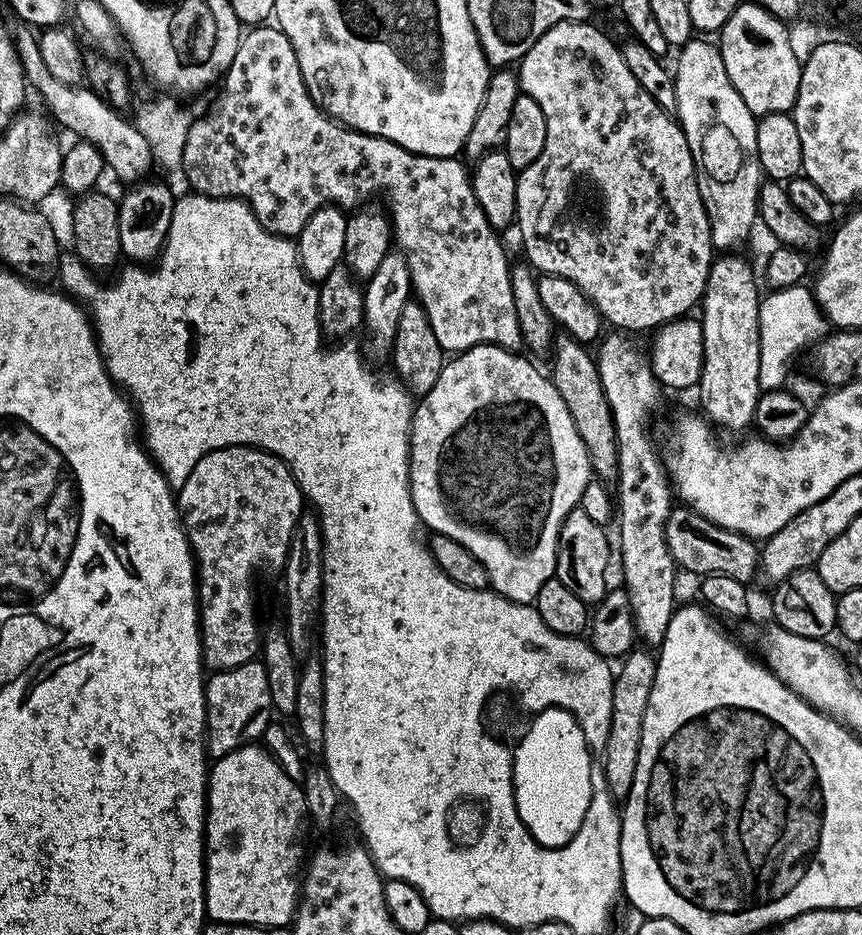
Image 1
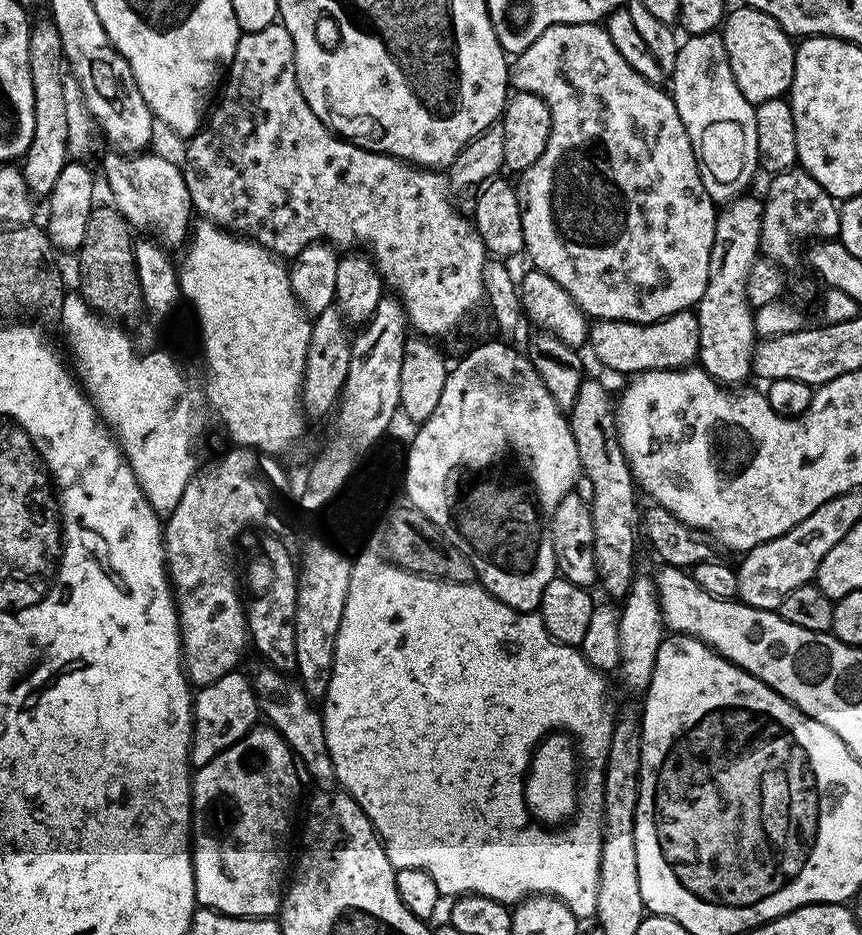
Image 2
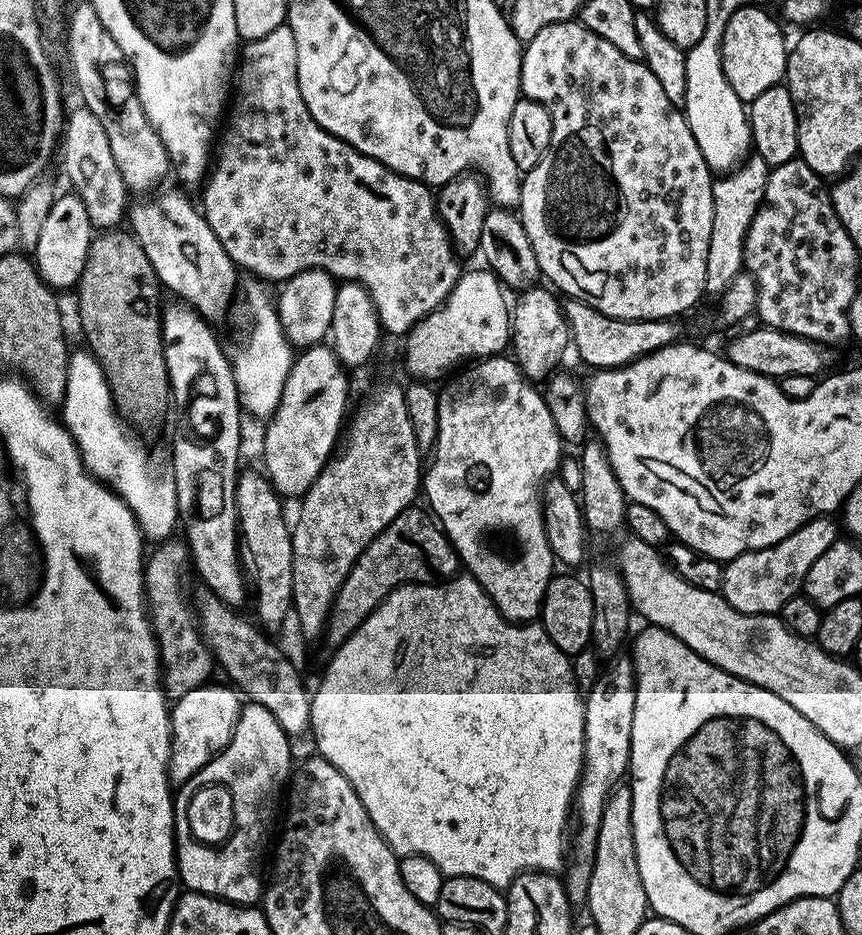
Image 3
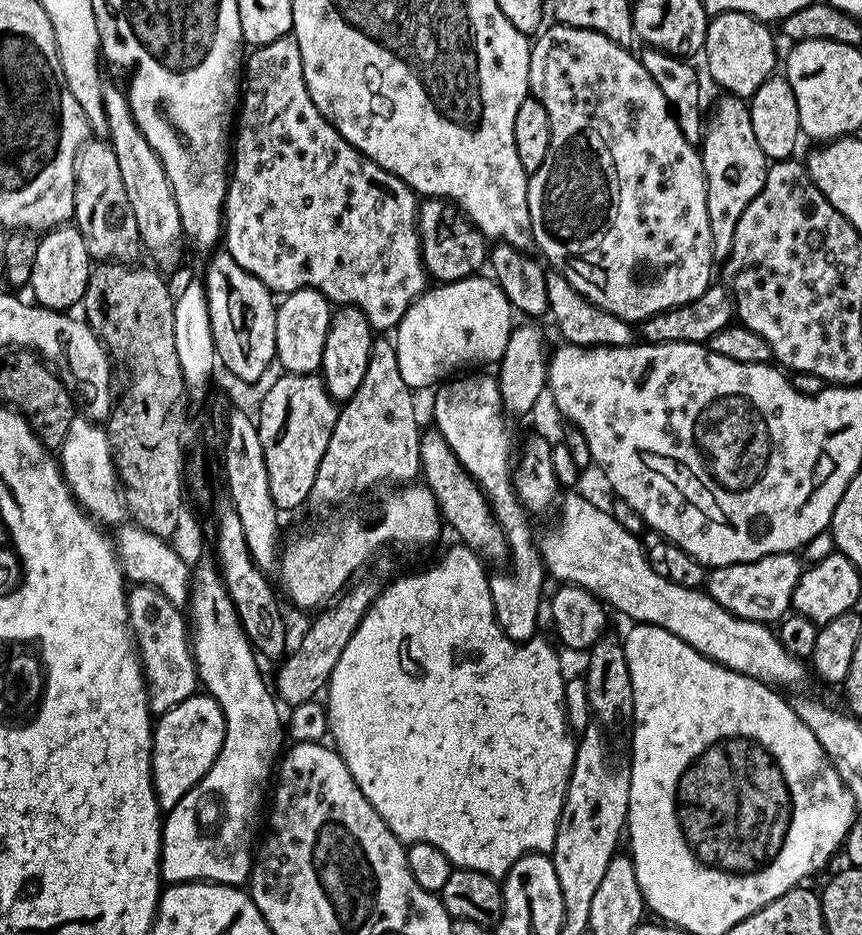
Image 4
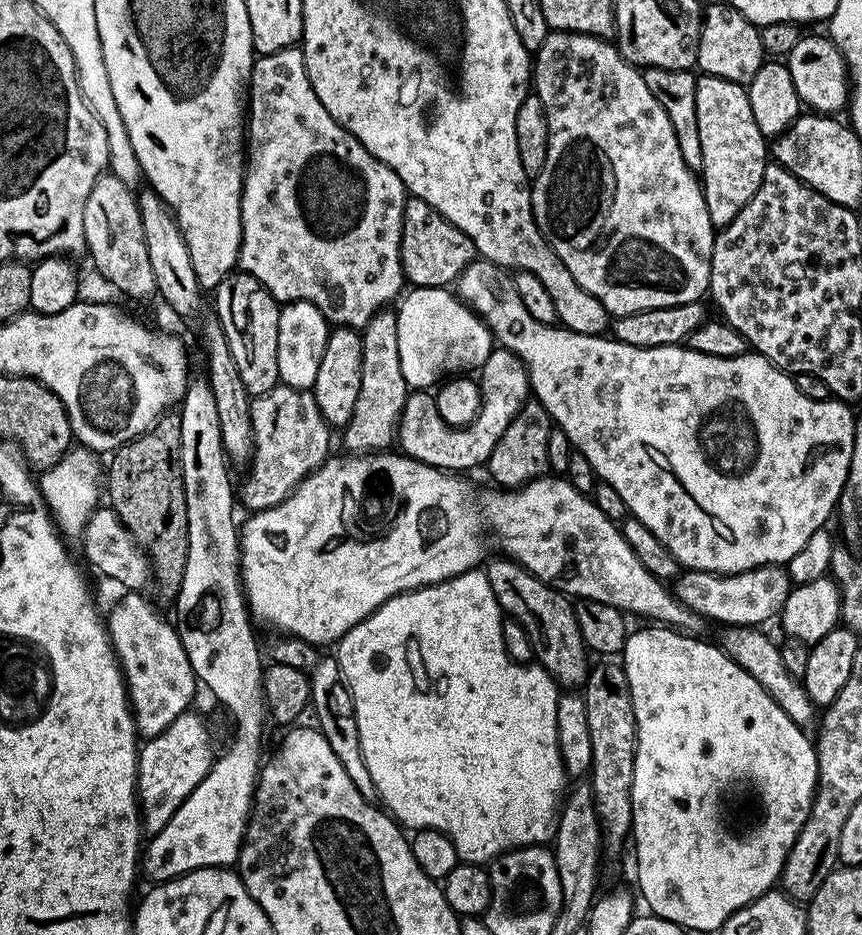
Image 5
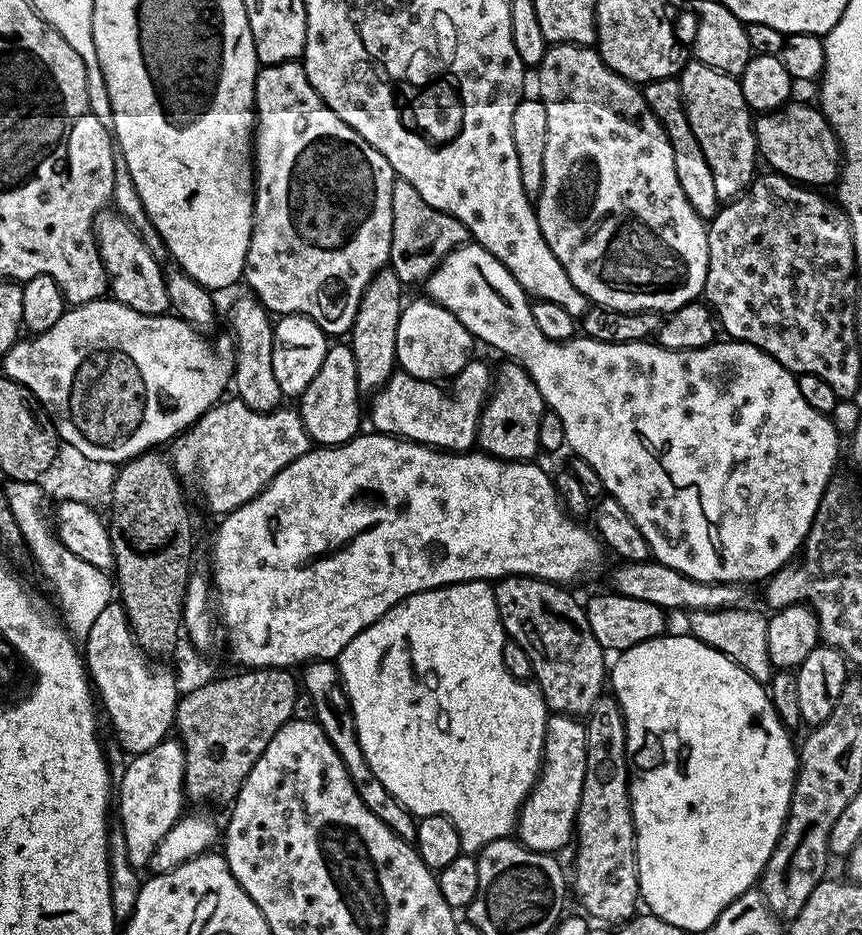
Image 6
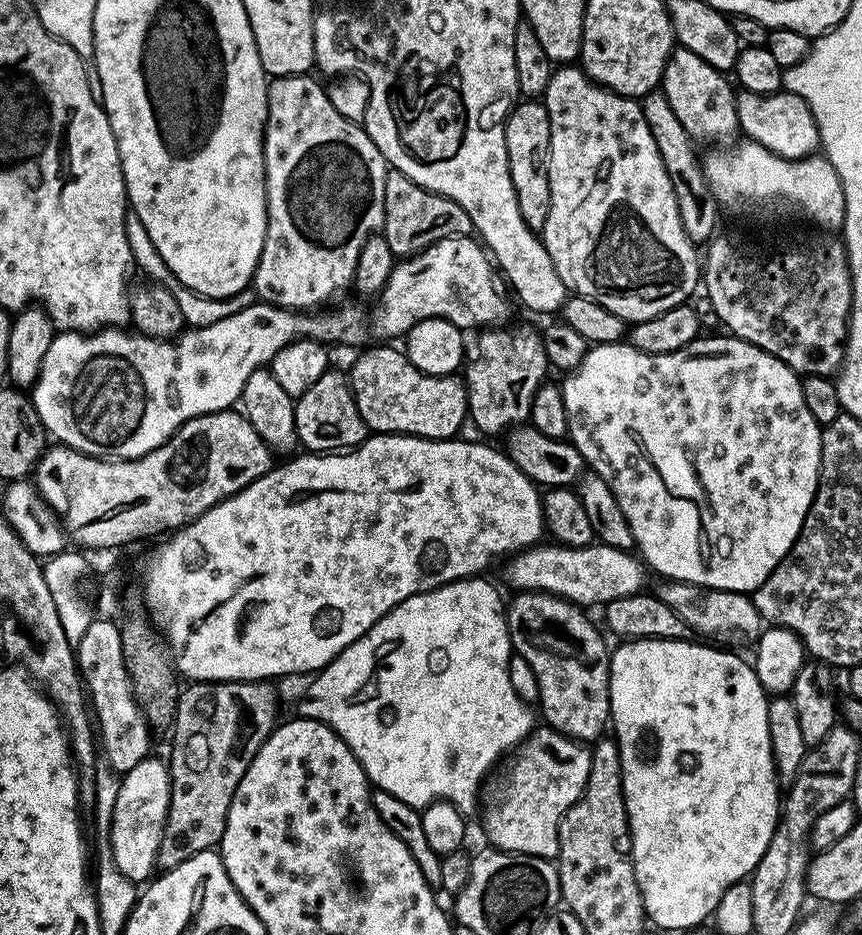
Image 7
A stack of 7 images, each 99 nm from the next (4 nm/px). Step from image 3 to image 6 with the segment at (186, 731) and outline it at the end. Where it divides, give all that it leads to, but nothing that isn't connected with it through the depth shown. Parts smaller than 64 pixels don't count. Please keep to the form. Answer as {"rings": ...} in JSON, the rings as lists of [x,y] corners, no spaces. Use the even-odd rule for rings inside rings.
{"rings":[[[169,738],[129,761],[120,776],[120,828],[124,831],[124,852],[129,862],[144,870],[154,850],[158,850],[158,842],[170,834],[185,811],[184,745],[179,739]]]}

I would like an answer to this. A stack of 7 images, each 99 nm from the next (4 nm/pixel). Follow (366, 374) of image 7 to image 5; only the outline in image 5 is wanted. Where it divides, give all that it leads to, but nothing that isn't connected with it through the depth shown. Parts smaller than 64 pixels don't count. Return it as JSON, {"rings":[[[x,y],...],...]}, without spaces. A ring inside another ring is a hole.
{"rings":[[[499,346],[493,347],[490,358],[486,358],[484,365],[478,369],[478,383],[480,409],[472,423],[463,426],[444,421],[442,414],[438,414],[436,398],[431,391],[409,391],[396,425],[399,451],[418,462],[426,462],[453,474],[468,474],[471,468],[483,469],[506,426],[510,426],[518,410],[528,403],[530,389],[526,366],[513,352]]]}

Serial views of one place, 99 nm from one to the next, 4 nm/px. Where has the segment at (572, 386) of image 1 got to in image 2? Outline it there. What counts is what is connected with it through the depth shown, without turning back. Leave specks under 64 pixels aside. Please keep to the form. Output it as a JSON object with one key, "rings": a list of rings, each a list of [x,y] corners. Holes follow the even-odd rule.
{"rings":[[[584,378],[578,390],[578,398],[574,398],[572,411],[567,413],[568,425],[574,434],[574,446],[578,446],[580,471],[586,478],[590,478],[594,490],[592,517],[594,518],[594,562],[599,587],[604,587],[604,592],[613,601],[623,601],[625,594],[632,588],[632,579],[638,574],[636,568],[636,534],[638,538],[638,525],[642,520],[641,505],[636,505],[638,485],[632,476],[630,466],[620,445],[616,433],[616,413],[614,411],[613,397],[608,397],[608,392],[596,380]]]}

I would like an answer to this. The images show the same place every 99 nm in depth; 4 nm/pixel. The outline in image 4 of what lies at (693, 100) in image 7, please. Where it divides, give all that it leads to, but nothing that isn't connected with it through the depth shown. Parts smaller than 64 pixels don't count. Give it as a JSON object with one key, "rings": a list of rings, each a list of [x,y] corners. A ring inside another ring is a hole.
{"rings":[[[727,94],[721,97],[712,116],[710,112],[707,117],[702,133],[702,147],[699,149],[706,178],[706,206],[710,214],[712,259],[716,262],[723,262],[730,254],[738,218],[742,218],[742,210],[746,210],[746,206],[750,206],[750,202],[758,198],[766,182],[770,163],[768,157],[762,154],[762,146],[758,146],[758,137],[754,135],[748,100]]]}

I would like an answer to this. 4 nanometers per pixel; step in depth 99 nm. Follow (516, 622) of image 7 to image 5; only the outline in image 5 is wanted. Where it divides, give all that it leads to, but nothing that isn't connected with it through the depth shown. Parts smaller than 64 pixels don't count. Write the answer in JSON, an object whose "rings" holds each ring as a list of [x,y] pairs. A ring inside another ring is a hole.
{"rings":[[[489,559],[486,571],[490,590],[494,590],[494,598],[500,603],[501,613],[517,620],[522,630],[526,630],[526,638],[530,638],[535,663],[545,668],[557,685],[583,685],[590,664],[589,661],[584,661],[586,649],[582,630],[578,630],[573,601],[563,592],[556,591],[552,585],[543,584],[517,560],[499,559]]]}

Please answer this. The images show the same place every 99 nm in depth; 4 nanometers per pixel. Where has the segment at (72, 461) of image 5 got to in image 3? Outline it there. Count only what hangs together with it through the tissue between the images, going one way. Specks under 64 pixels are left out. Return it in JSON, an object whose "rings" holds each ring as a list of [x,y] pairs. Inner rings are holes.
{"rings":[[[87,350],[73,351],[68,358],[68,377],[66,378],[66,394],[62,405],[64,420],[62,424],[76,441],[77,453],[84,459],[84,466],[101,485],[107,486],[122,501],[125,509],[131,512],[135,527],[142,530],[145,537],[153,536],[153,541],[163,542],[177,531],[180,520],[180,508],[176,504],[176,483],[171,471],[155,468],[148,461],[148,452],[144,444],[136,436],[128,433],[129,425],[122,419],[116,404],[112,400],[112,391],[104,370],[95,356]]]}

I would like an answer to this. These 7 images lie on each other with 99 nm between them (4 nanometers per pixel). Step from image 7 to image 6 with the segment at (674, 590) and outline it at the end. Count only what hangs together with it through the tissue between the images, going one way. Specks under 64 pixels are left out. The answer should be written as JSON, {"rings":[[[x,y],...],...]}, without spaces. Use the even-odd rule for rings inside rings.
{"rings":[[[741,606],[739,608],[723,608],[722,610],[694,610],[687,613],[686,619],[690,627],[690,634],[706,646],[726,654],[742,670],[746,670],[755,680],[768,682],[774,671],[770,662],[770,646],[766,646],[766,630],[768,616],[760,613],[756,608]]]}

